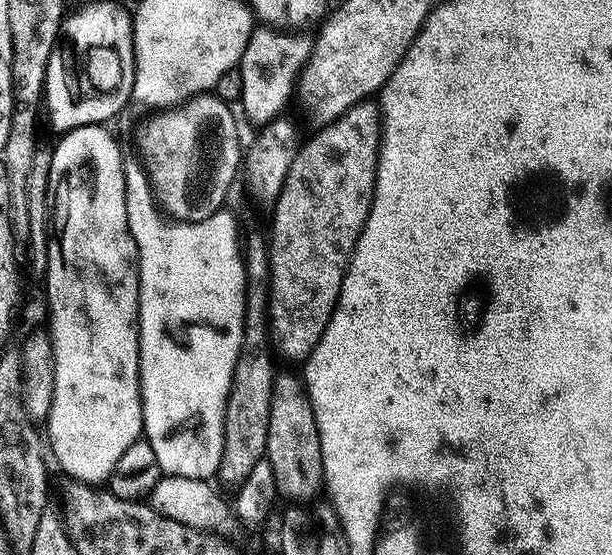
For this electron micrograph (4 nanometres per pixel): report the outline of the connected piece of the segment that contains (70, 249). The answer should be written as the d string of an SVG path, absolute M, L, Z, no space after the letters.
M82 125L76 129L70 128L62 134L63 137L59 141L59 145L54 146L54 153L52 155L51 172L57 178L63 177L63 201L67 204L67 218L63 221L63 253L57 253L57 251L51 251L48 255L47 270L45 272L45 279L47 279L47 293L45 292L45 300L47 305L47 314L49 322L51 321L51 338L49 338L49 344L51 346L51 366L54 368L53 379L53 391L51 392L51 409L47 412L45 418L45 426L47 425L47 437L51 440L51 453L55 456L55 461L64 469L68 474L68 478L82 481L84 483L95 483L91 481L103 481L106 482L110 478L111 472L117 467L117 459L121 459L121 455L126 449L134 443L134 441L140 440L143 433L143 399L139 395L139 246L137 244L136 234L131 234L129 224L129 218L126 215L126 179L124 177L124 150L121 148L120 142L110 137L106 133L106 128L103 125Z

